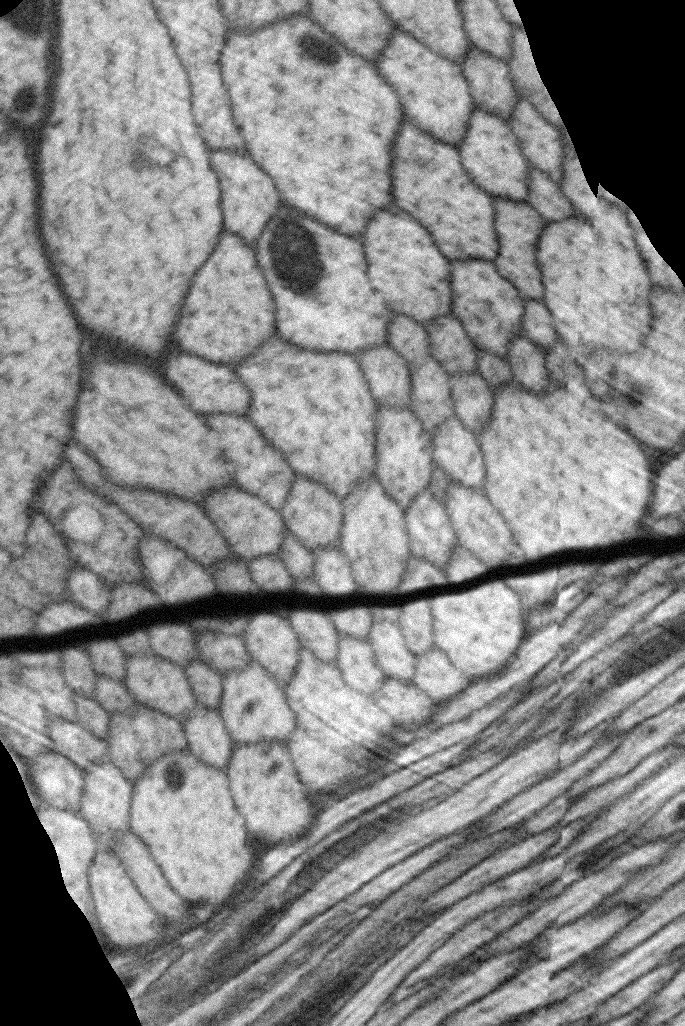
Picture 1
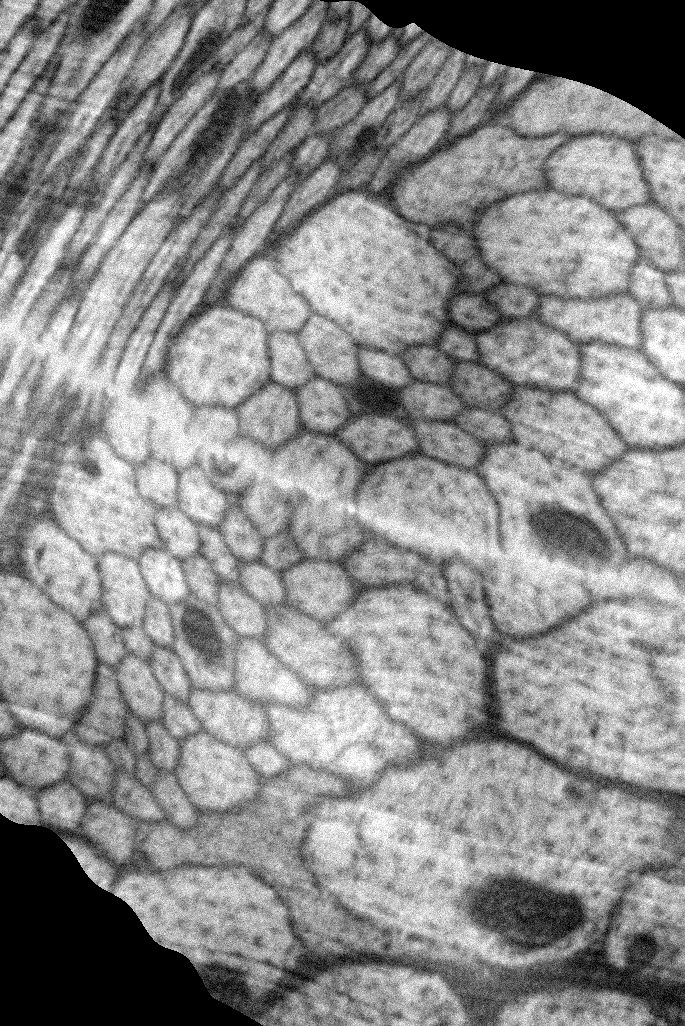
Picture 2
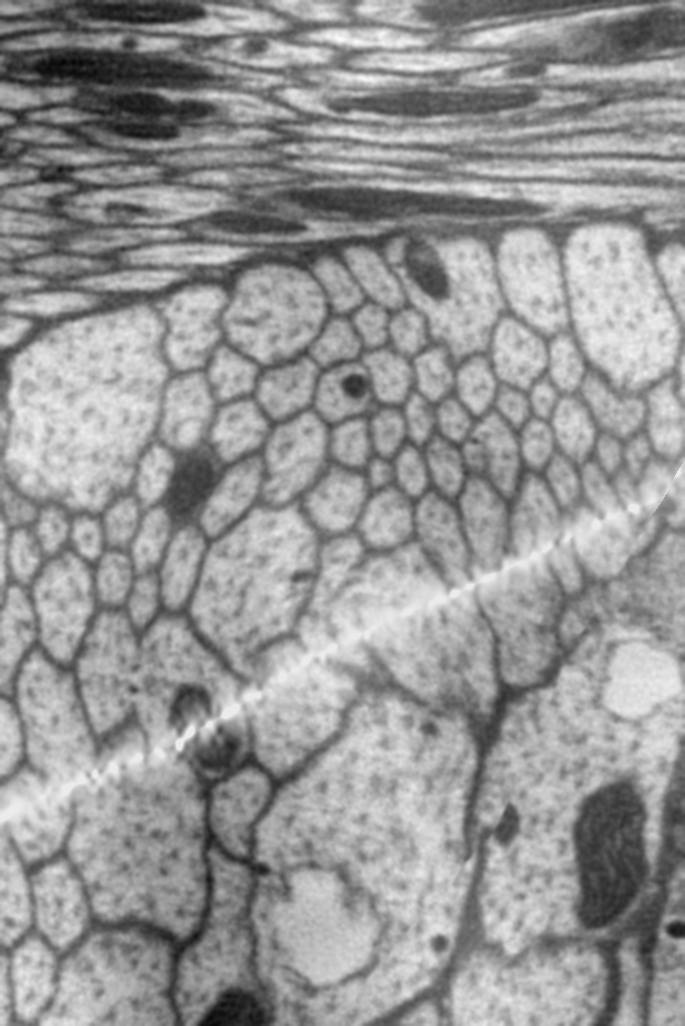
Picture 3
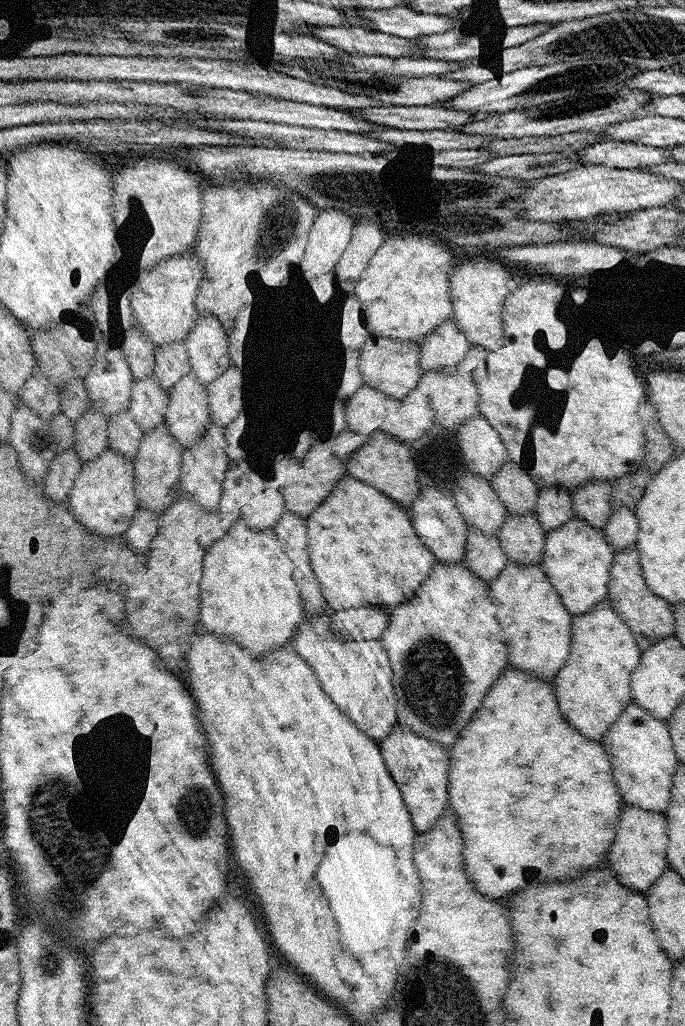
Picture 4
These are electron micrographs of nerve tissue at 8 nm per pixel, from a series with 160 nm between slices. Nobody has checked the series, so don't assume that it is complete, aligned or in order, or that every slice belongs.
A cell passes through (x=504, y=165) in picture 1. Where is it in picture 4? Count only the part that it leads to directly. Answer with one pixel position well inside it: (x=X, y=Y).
(x=658, y=682)

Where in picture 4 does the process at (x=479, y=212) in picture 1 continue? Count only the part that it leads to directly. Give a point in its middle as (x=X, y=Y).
(x=591, y=687)

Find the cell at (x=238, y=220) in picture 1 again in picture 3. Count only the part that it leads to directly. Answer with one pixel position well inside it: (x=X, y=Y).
(x=234, y=804)

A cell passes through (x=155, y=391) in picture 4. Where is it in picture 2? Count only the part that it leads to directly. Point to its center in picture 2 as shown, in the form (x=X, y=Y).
(x=168, y=671)

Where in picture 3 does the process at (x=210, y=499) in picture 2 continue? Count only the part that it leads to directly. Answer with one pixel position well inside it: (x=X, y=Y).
(x=392, y=376)

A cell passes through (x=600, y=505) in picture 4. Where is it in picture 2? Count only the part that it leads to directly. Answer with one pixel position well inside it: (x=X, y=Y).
(x=471, y=313)

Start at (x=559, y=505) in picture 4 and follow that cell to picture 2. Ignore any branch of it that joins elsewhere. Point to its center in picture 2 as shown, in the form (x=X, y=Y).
(x=454, y=343)

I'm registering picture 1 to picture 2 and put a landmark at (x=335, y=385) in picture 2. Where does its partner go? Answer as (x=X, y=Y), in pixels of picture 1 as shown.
(x=461, y=540)

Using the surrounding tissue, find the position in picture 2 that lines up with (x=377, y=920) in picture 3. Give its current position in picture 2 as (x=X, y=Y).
(x=635, y=707)

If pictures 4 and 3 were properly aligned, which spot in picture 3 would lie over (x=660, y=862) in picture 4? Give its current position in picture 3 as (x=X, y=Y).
(x=41, y=895)

